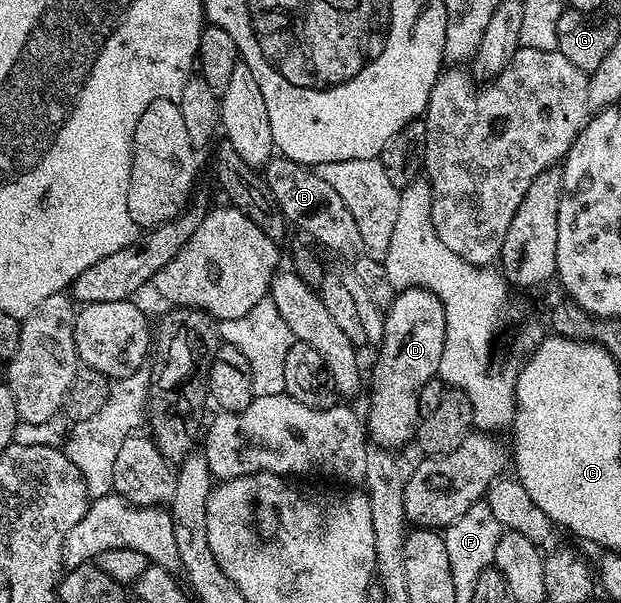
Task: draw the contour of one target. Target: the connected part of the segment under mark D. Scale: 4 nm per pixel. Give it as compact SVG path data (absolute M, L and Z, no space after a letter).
M405 287L384 316L380 356L372 367L372 400L368 403L366 431L378 447L397 449L413 442L422 418L418 393L426 381L437 378L438 361L446 345L446 309L434 293L421 287Z

